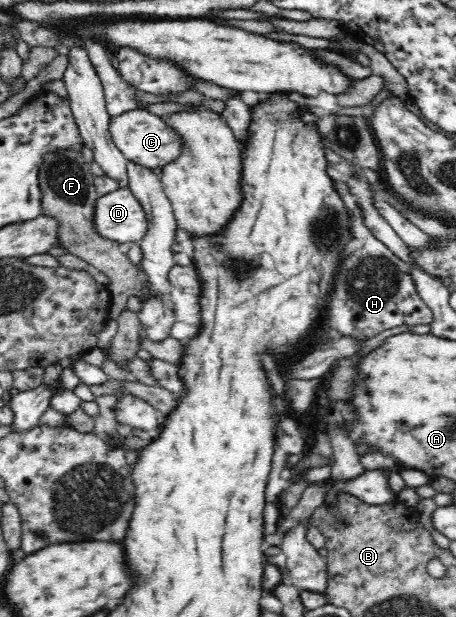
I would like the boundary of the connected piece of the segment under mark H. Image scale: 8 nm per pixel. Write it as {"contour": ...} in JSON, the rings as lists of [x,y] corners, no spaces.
{"contour":[[[342,176],[334,182],[334,189],[349,207],[353,237],[355,240],[365,239],[365,244],[361,250],[353,252],[343,262],[337,274],[325,320],[330,331],[333,334],[369,339],[383,330],[389,330],[401,324],[417,326],[417,324],[433,322],[432,311],[424,304],[415,289],[409,266],[397,258],[385,244],[379,242],[371,230],[365,226],[361,218],[361,209],[359,205],[351,202],[349,189],[345,186]]]}

